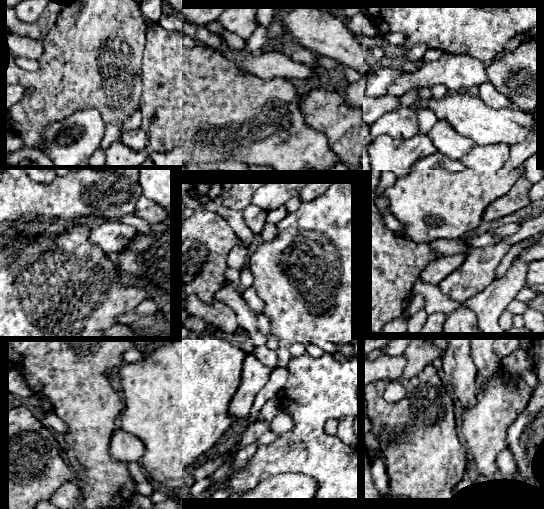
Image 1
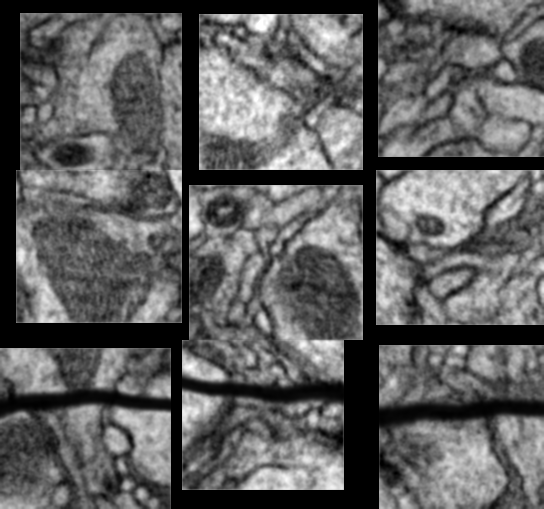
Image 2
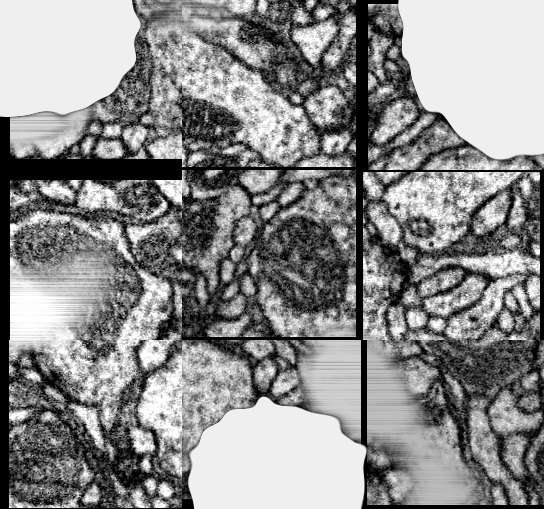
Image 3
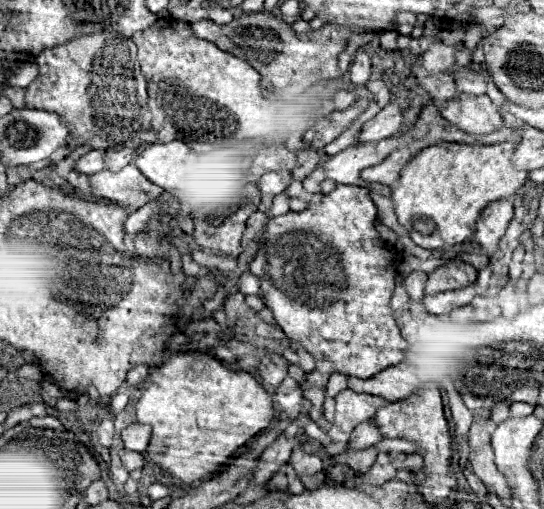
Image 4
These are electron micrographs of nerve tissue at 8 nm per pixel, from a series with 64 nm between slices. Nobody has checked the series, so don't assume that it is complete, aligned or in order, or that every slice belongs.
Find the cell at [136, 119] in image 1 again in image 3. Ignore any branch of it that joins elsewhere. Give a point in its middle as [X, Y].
[114, 130]

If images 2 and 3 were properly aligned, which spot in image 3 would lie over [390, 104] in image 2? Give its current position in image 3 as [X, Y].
[386, 115]

